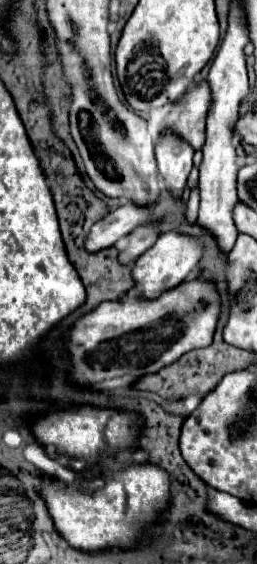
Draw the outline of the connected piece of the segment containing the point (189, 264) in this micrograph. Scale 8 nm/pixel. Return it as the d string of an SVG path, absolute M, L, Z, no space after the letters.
M167 232L167 234L159 236L155 246L149 248L143 256L139 256L135 266L131 268L131 278L135 282L133 286L139 288L137 296L145 298L145 300L159 298L159 294L163 294L165 290L171 290L177 284L181 284L193 272L199 258L201 258L201 246L197 244L195 238L183 236L177 232Z

